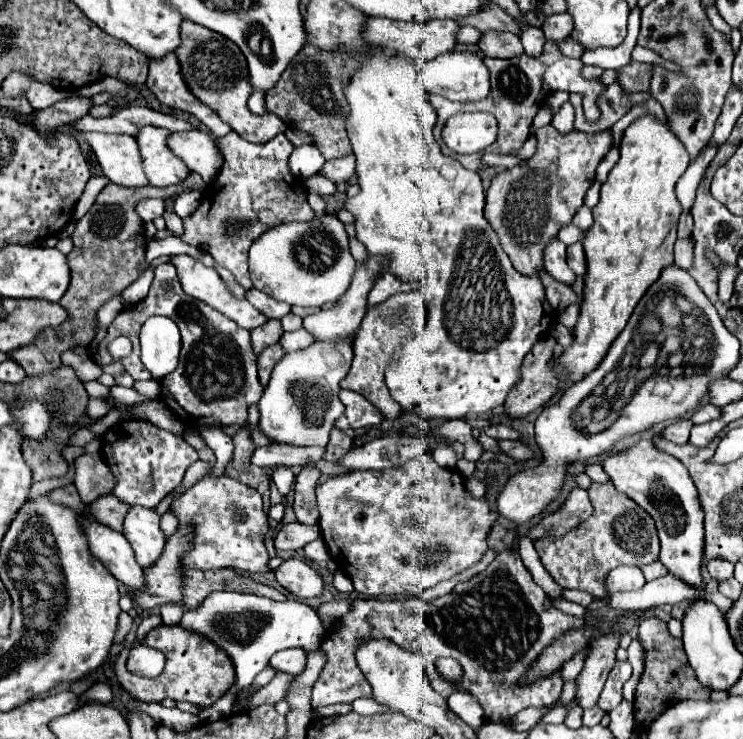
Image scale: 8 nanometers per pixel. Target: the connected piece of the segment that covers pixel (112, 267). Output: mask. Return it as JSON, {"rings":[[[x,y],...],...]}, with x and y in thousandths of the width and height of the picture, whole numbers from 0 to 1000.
{"rings":[[[256,235],[250,246],[229,254],[164,254],[159,249],[145,249],[124,276],[124,281],[116,287],[110,298],[105,298],[97,325],[100,338],[92,344],[92,360],[94,360],[94,387],[89,398],[81,403],[81,414],[92,422],[92,430],[75,441],[75,444],[59,444],[43,465],[35,465],[30,471],[8,476],[11,484],[24,490],[35,506],[51,509],[57,503],[81,498],[81,479],[89,474],[100,474],[102,468],[118,468],[124,457],[129,455],[129,422],[132,417],[145,409],[153,398],[172,390],[186,373],[186,357],[194,352],[197,344],[197,314],[194,300],[186,300],[183,276],[194,268],[234,268],[250,257],[269,254],[275,257],[272,241],[266,235]]]}

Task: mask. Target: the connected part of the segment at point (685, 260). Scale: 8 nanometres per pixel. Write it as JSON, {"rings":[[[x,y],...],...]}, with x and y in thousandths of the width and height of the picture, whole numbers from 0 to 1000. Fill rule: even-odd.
{"rings":[[[913,322],[910,325],[910,336],[907,336],[907,357],[913,363],[926,365],[931,360],[931,338],[934,338],[934,327],[929,322]]]}

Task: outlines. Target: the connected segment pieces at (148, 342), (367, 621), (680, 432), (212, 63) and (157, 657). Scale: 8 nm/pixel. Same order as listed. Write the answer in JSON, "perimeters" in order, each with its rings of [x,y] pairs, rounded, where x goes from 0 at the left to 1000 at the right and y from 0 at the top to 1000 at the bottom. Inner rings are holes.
{"perimeters":[[[[205,428],[194,436],[187,452],[190,488],[207,514],[226,509],[237,493],[242,479],[242,449],[240,441],[221,430]]],[[[686,739],[686,742],[678,742],[651,774],[633,782],[630,788],[614,790],[606,804],[600,804],[584,815],[568,815],[563,809],[479,812],[479,815],[474,815],[474,828],[460,834],[460,850],[455,853],[455,877],[439,882],[441,899],[436,901],[436,907],[431,909],[431,915],[423,926],[417,953],[420,953],[420,958],[431,958],[431,955],[455,953],[455,950],[471,953],[479,945],[498,945],[498,926],[493,926],[493,917],[487,917],[487,909],[482,907],[482,901],[476,896],[476,880],[493,863],[522,863],[522,866],[530,866],[544,880],[571,885],[579,926],[598,945],[603,945],[603,928],[611,928],[611,926],[603,923],[587,907],[587,893],[592,888],[616,893],[622,901],[619,931],[624,931],[638,945],[643,945],[643,953],[649,955],[657,977],[684,977],[692,966],[697,966],[705,958],[740,955],[754,945],[756,926],[759,926],[754,912],[746,912],[746,917],[735,917],[735,920],[724,923],[724,928],[711,928],[711,931],[697,931],[694,923],[708,909],[708,901],[713,901],[713,896],[719,896],[719,890],[724,890],[724,880],[729,880],[729,874],[735,874],[735,869],[743,869],[751,858],[756,858],[773,847],[783,847],[783,844],[786,844],[783,839],[778,839],[773,834],[762,834],[759,828],[754,828],[751,823],[743,820],[740,809],[735,809],[735,801],[729,801],[729,796],[721,793],[713,774],[703,763],[697,742]]],[[[923,566],[913,568],[894,582],[894,593],[910,601],[923,601],[929,593],[929,579],[931,579],[931,568],[923,568]]],[[[248,27],[245,30],[245,62],[237,68],[237,76],[245,87],[245,100],[250,114],[256,114],[258,127],[283,143],[293,157],[310,168],[315,179],[320,179],[328,189],[353,195],[366,189],[371,181],[385,176],[385,168],[369,154],[339,154],[334,149],[334,130],[336,130],[336,111],[334,111],[334,89],[328,73],[293,43],[285,43],[264,30]]],[[[180,874],[172,888],[172,907],[183,915],[210,917],[218,909],[221,890],[213,880],[202,880],[199,874]]]]}

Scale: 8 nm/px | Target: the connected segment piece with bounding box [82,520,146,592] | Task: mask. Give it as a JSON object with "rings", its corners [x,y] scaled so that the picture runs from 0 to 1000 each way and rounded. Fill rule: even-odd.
{"rings":[[[113,704],[110,706],[113,720],[118,725],[118,736],[124,750],[145,769],[151,777],[175,798],[194,801],[197,798],[197,782],[191,766],[186,766],[180,755],[180,744],[175,742],[167,723],[159,723],[148,717],[140,709]]]}

